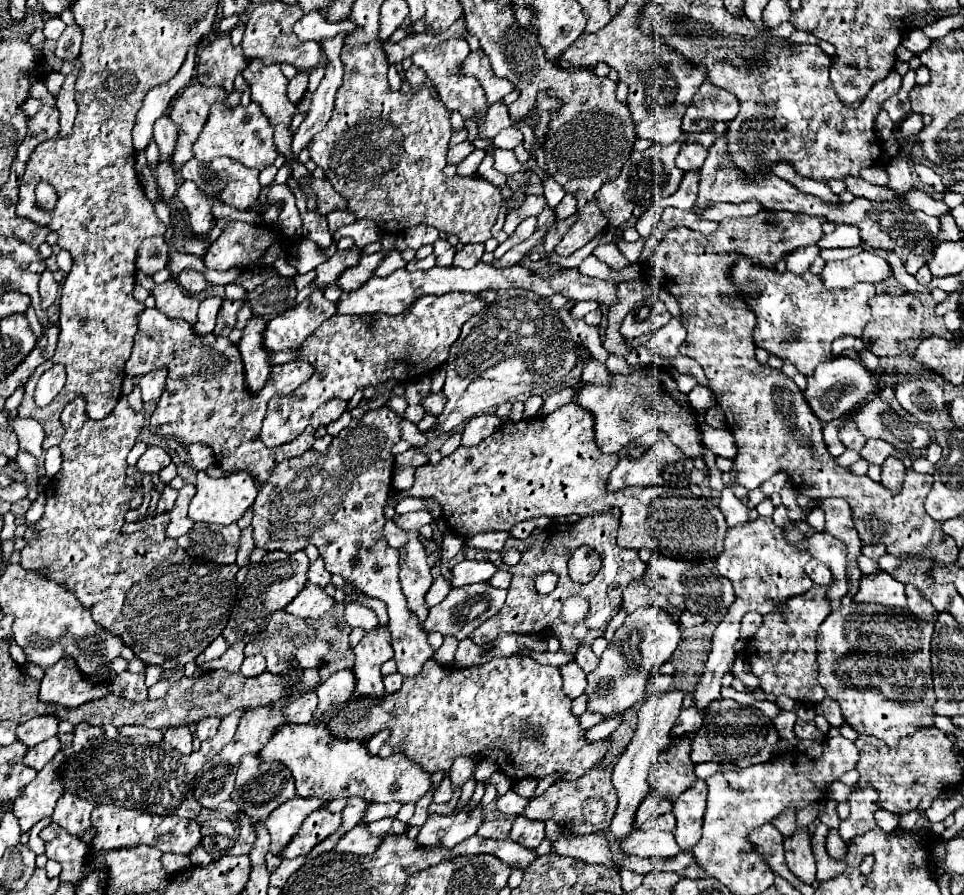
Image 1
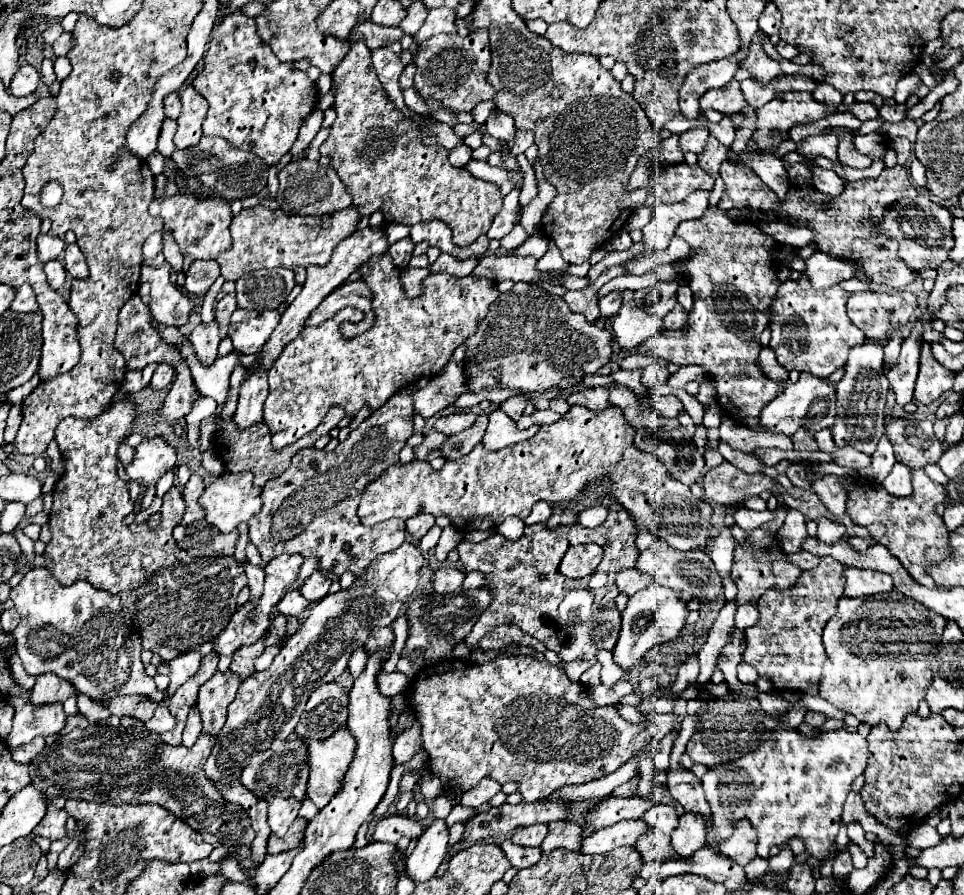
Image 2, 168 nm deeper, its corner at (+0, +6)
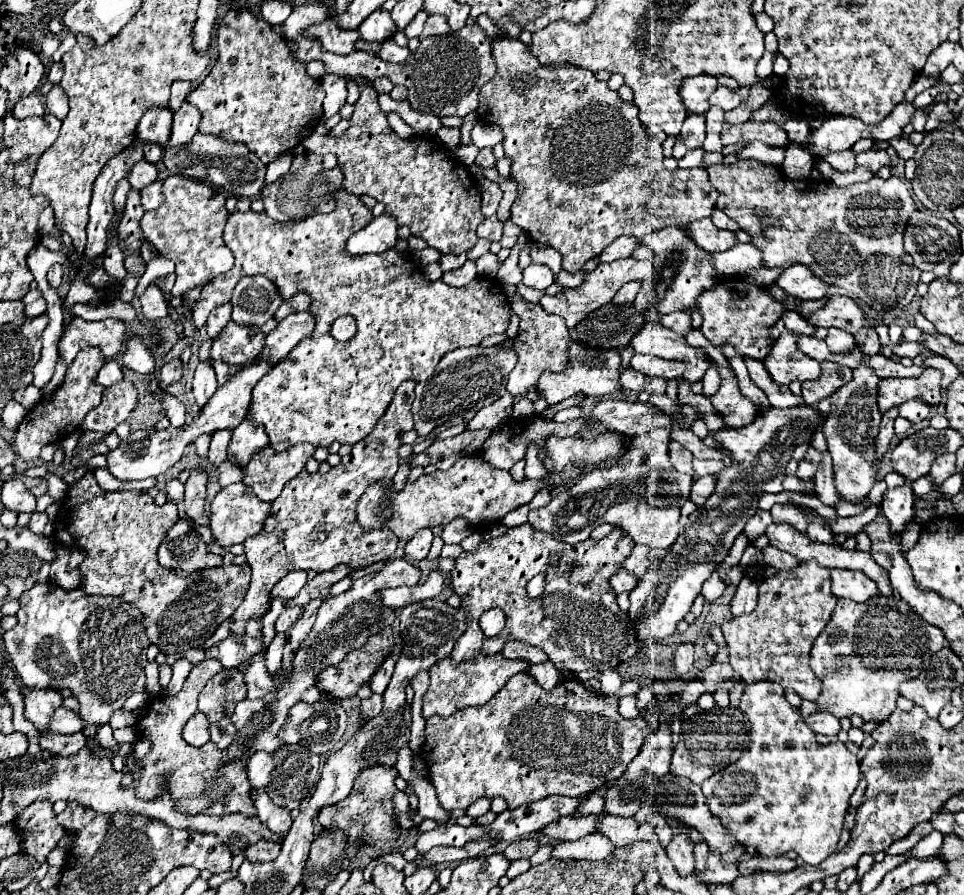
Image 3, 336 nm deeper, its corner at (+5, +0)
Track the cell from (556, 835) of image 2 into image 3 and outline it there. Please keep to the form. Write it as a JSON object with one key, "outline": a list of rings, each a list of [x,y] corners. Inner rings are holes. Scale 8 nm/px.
{"outline":[[[544,844],[544,846],[540,846],[538,848],[538,852],[530,858],[530,862],[532,862],[532,866],[536,866],[536,864],[542,864],[542,862],[546,862],[546,860],[550,860],[550,856],[552,856],[552,844]]]}

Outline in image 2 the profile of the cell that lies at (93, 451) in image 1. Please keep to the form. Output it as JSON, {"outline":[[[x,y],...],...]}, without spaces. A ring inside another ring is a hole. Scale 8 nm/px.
{"outline":[[[127,398],[95,418],[65,418],[57,426],[55,440],[61,454],[65,454],[65,474],[55,484],[53,492],[53,508],[49,514],[53,540],[47,544],[45,556],[53,560],[49,570],[57,580],[61,580],[63,586],[85,580],[93,588],[119,594],[125,602],[125,610],[135,612],[135,624],[139,628],[143,648],[159,654],[163,660],[173,660],[181,654],[199,650],[205,642],[211,642],[217,634],[221,634],[235,612],[237,594],[247,586],[247,576],[243,564],[233,556],[193,558],[177,548],[173,528],[181,522],[185,502],[175,486],[163,496],[163,506],[159,510],[161,522],[157,528],[149,528],[147,524],[127,526],[123,522],[125,516],[133,512],[133,500],[127,484],[117,474],[117,448],[127,442],[133,420],[135,408]]]}

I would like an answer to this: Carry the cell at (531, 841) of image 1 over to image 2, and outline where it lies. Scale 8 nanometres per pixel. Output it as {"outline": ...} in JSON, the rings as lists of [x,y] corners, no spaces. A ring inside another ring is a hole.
{"outline":[[[536,824],[533,826],[525,826],[525,828],[517,828],[513,832],[511,842],[517,846],[539,847],[541,846],[548,832],[547,824]]]}

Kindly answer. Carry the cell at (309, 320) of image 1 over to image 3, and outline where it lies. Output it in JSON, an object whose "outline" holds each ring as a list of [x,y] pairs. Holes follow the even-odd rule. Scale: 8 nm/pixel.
{"outline":[[[228,322],[218,338],[212,340],[212,360],[222,360],[226,364],[244,366],[256,358],[266,342],[266,334],[258,326],[242,326]]]}

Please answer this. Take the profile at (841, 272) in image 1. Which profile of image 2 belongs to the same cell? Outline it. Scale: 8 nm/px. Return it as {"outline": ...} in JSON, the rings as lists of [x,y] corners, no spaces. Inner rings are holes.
{"outline":[[[815,252],[811,258],[805,260],[805,264],[807,268],[803,274],[809,278],[813,288],[829,288],[857,274],[857,268],[851,260],[833,258],[823,252]]]}

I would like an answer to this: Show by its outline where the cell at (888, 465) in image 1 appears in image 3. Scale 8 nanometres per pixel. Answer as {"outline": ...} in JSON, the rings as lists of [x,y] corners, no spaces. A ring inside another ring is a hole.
{"outline":[[[910,484],[890,488],[884,492],[882,512],[890,520],[890,530],[894,534],[898,534],[914,518],[914,512],[916,512],[914,500],[916,500],[916,496],[914,496]]]}

